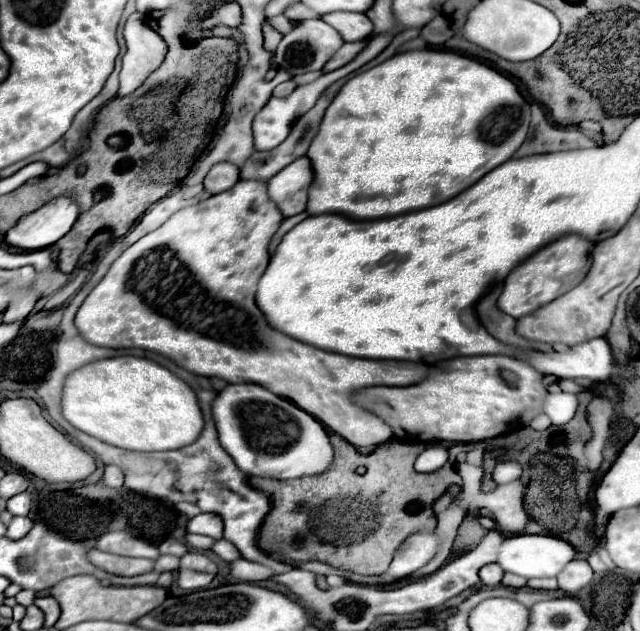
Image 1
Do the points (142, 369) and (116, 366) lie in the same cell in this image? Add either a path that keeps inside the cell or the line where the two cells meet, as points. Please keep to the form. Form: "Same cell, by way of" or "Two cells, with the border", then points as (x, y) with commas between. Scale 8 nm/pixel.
Same cell, by way of (139, 367)

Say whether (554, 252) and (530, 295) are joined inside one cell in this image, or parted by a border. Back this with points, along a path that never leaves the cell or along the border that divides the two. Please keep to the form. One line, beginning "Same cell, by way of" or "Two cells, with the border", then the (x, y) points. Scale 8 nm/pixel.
Same cell, by way of (537, 264), (531, 294)

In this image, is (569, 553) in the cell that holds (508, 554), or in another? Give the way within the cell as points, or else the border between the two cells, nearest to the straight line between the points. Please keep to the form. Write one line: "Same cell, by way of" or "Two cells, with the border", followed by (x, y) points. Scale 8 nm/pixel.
Same cell, by way of (509, 552)

